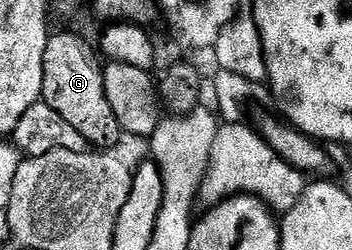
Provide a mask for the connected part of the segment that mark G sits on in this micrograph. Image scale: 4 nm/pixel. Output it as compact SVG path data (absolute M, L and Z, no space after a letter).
M59 32L48 35L47 45L45 46L45 62L43 63L43 94L42 103L53 106L53 110L57 110L57 114L61 114L61 118L65 118L65 122L69 122L69 126L73 126L73 130L77 130L77 134L81 134L81 138L87 140L88 145L94 146L99 150L111 150L115 143L121 137L121 129L118 124L117 116L113 112L113 106L109 104L109 100L105 94L105 78L103 77L104 65L98 51L83 36L78 36L75 32Z

